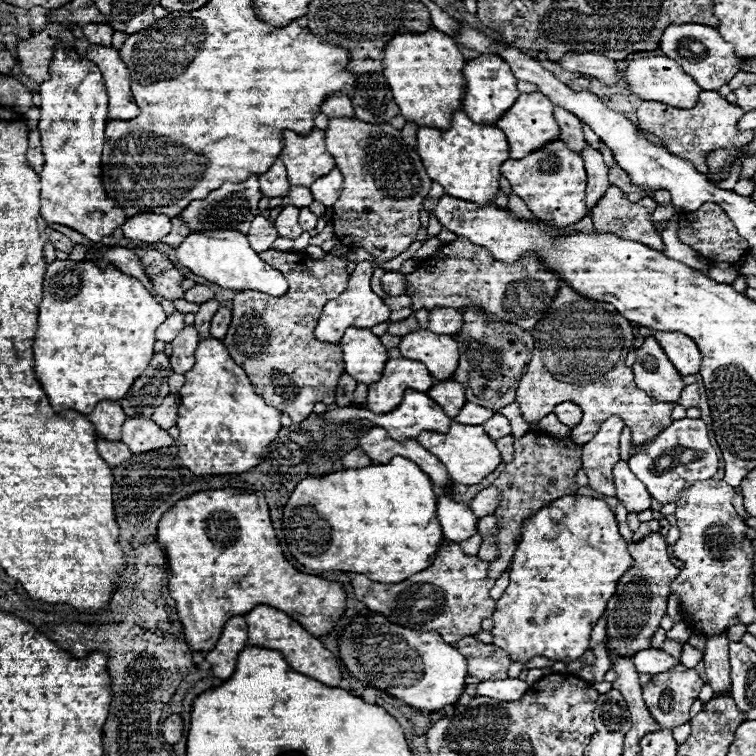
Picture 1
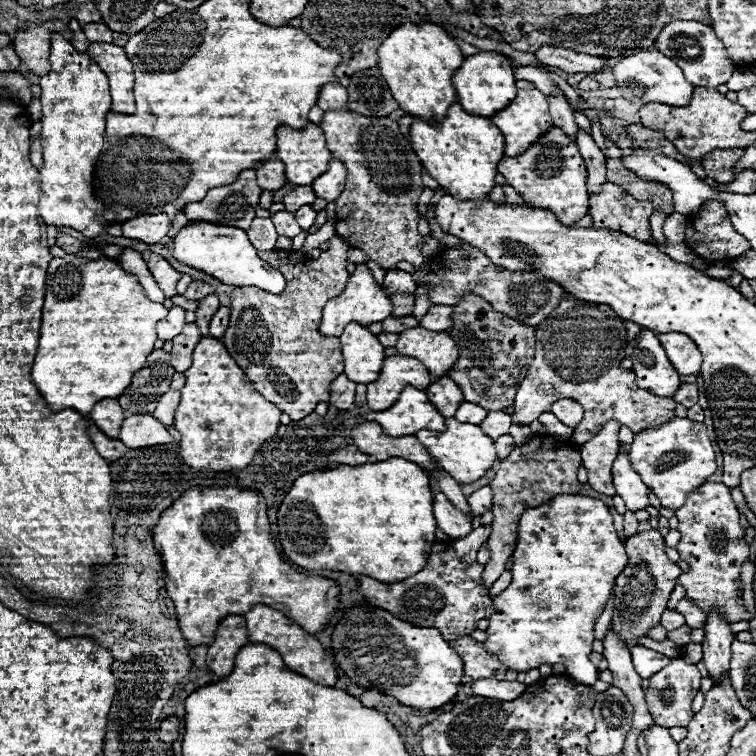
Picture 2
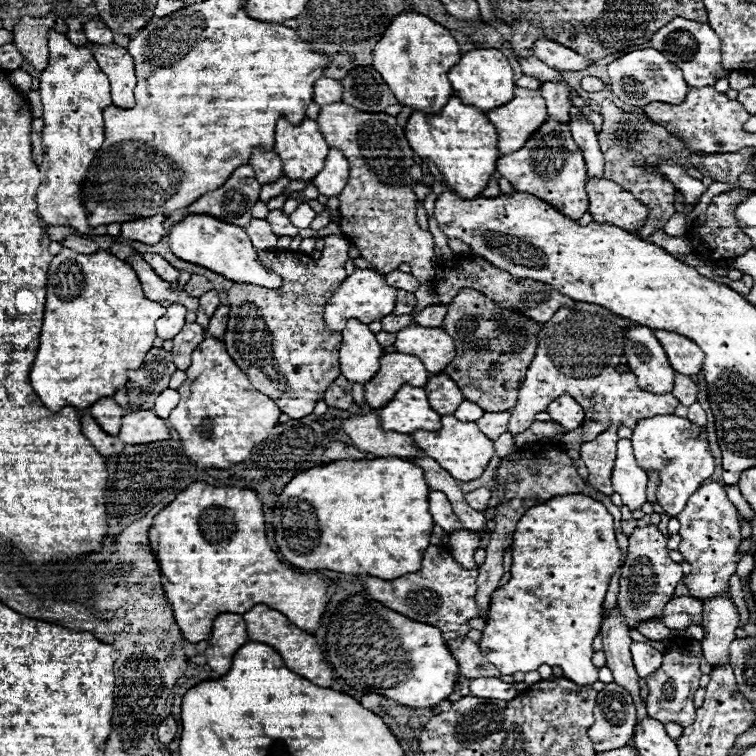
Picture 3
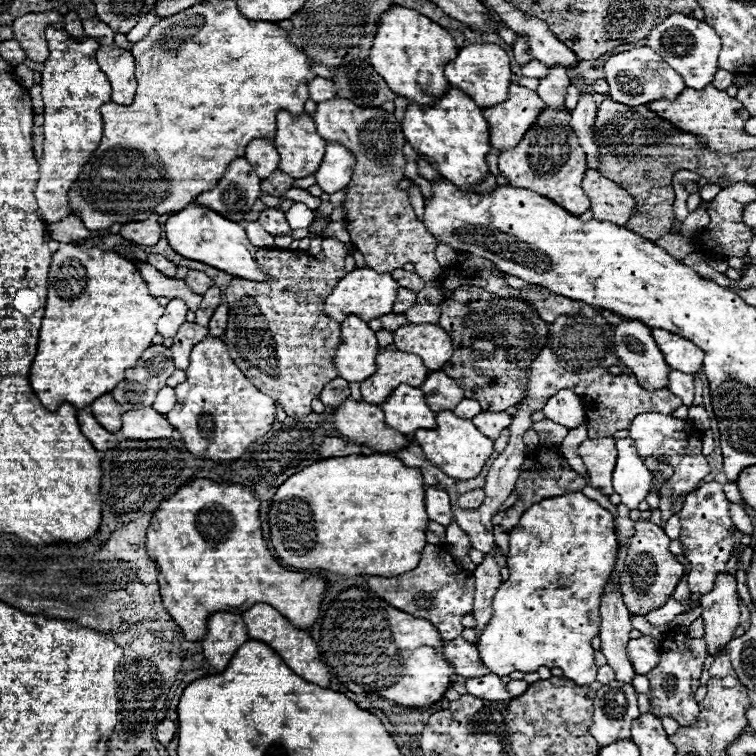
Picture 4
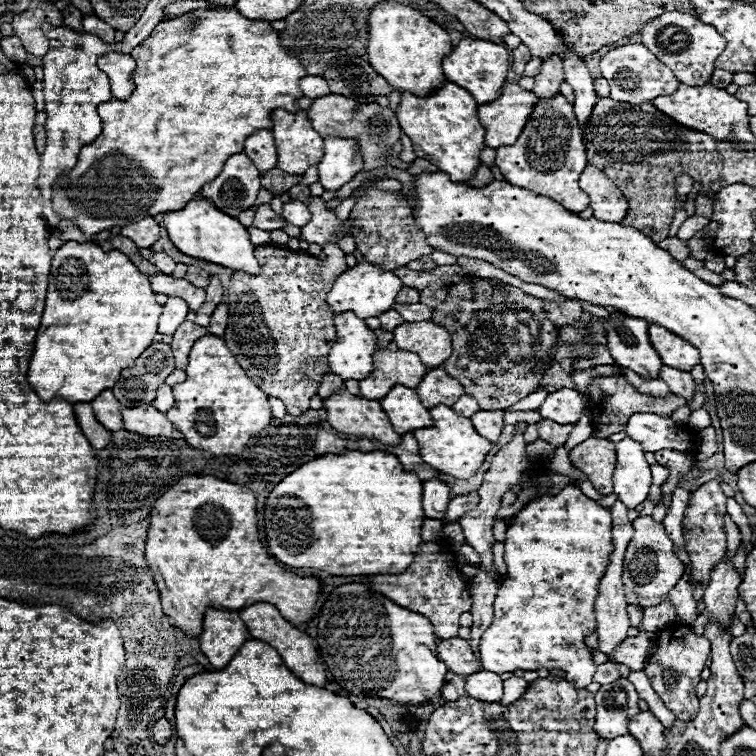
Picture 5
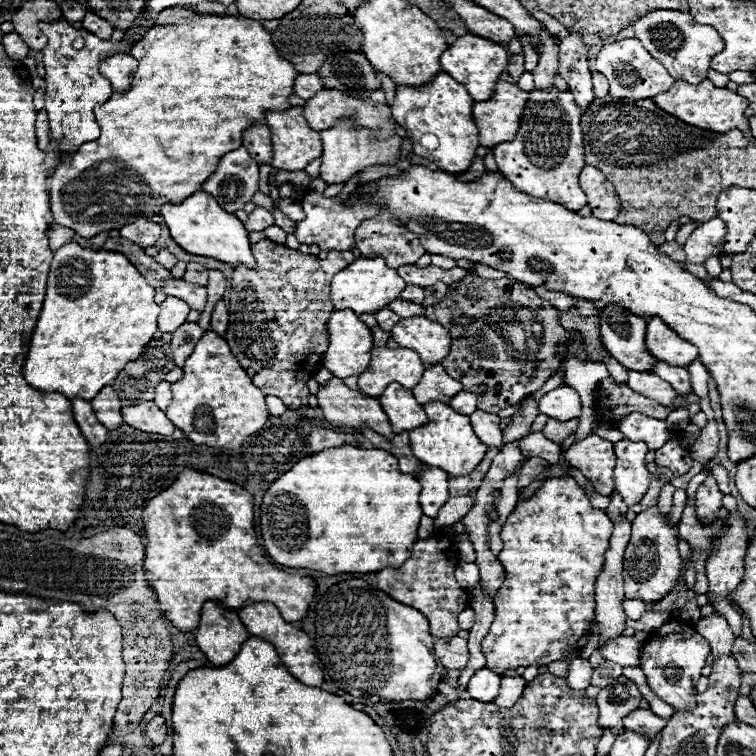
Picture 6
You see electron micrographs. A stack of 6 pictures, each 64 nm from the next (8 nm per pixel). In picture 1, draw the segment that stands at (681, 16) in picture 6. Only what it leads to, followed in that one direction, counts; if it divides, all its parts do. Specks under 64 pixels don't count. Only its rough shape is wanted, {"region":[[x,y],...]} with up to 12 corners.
{"region":[[670,26],[660,50],[702,90],[740,70],[734,46],[710,26]]}

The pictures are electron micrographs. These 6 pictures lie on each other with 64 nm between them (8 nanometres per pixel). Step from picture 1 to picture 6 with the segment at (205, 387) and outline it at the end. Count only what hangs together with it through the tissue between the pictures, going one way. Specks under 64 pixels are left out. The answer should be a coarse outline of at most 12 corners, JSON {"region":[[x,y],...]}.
{"region":[[206,332],[166,416],[190,442],[236,450],[266,396]]}

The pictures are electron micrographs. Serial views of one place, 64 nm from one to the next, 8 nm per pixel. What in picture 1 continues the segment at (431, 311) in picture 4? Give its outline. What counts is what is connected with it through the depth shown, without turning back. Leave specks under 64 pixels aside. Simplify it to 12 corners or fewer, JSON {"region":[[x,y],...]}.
{"region":[[438,308],[430,314],[428,330],[456,336],[462,312]]}

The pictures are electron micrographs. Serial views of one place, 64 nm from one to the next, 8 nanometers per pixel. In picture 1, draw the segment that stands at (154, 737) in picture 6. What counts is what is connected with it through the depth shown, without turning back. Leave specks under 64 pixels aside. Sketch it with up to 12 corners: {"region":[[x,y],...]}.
{"region":[[172,714],[164,722],[164,738],[176,744],[184,732],[180,714]]}

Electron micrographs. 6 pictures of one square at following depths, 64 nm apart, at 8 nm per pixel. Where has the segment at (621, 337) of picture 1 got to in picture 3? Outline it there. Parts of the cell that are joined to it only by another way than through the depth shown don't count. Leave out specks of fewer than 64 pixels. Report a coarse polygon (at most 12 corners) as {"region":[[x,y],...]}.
{"region":[[576,302],[542,324],[510,432],[570,394],[583,442],[672,414],[618,372],[624,328]]}

